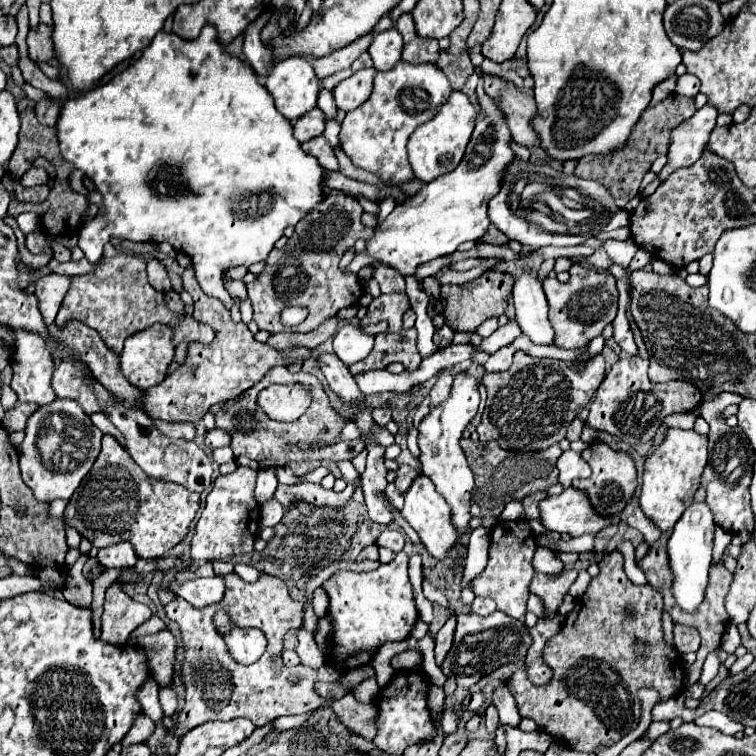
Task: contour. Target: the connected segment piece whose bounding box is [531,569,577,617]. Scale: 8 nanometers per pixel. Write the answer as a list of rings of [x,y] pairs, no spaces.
[[[567,569],[559,577],[553,577],[553,575],[547,575],[547,573],[537,573],[533,577],[531,593],[537,595],[543,601],[545,617],[555,617],[555,613],[559,611],[559,607],[563,603],[563,597],[567,595],[575,577],[577,577],[575,569]]]

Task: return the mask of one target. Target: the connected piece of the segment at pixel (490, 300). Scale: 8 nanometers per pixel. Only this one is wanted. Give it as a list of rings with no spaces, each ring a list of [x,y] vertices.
[[[485,271],[477,279],[465,285],[441,285],[443,315],[447,315],[447,325],[455,331],[475,331],[485,319],[499,317],[507,309],[507,297],[511,295],[511,285],[515,277],[503,271]]]

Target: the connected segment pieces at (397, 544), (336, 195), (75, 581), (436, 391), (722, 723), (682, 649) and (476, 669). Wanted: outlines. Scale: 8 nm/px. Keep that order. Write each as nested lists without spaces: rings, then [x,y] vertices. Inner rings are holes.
[[[385,529],[385,531],[379,535],[377,545],[379,545],[379,547],[387,547],[387,549],[391,549],[391,551],[397,553],[397,551],[401,551],[401,549],[405,547],[405,537],[403,537],[403,533],[397,531],[397,529]]]
[[[325,189],[325,199],[323,199],[323,201],[319,201],[319,205],[317,205],[311,213],[307,213],[307,217],[303,217],[303,221],[299,221],[299,223],[297,223],[295,233],[293,233],[293,237],[289,237],[287,245],[285,245],[283,249],[273,249],[273,251],[269,253],[269,257],[265,259],[265,263],[267,263],[267,265],[265,265],[263,273],[259,275],[259,279],[257,279],[257,281],[253,281],[253,283],[247,283],[249,299],[253,301],[253,321],[257,323],[257,327],[259,327],[259,329],[265,329],[265,331],[269,331],[269,333],[281,333],[281,331],[299,331],[299,333],[309,333],[309,331],[313,331],[317,325],[321,325],[327,317],[331,317],[331,315],[339,313],[341,309],[347,309],[347,307],[341,307],[341,305],[357,305],[357,303],[359,303],[359,299],[363,297],[363,285],[361,285],[361,281],[359,281],[359,275],[339,271],[339,261],[341,261],[341,257],[345,255],[345,251],[347,251],[347,249],[351,249],[351,245],[355,245],[355,241],[357,241],[357,239],[365,239],[365,241],[369,241],[369,239],[373,237],[373,233],[375,233],[375,229],[369,229],[369,227],[365,227],[365,225],[361,223],[361,215],[363,215],[363,207],[359,205],[359,201],[357,201],[355,197],[349,197],[349,195],[347,195],[347,193],[343,193],[343,191]],[[289,305],[299,305],[299,307],[307,307],[307,309],[309,309],[309,317],[307,317],[301,325],[297,325],[297,327],[285,327],[285,325],[279,321],[279,313],[281,313],[281,309],[283,309],[283,307],[289,307]]]
[[[81,553],[79,559],[75,561],[75,565],[69,569],[67,575],[67,589],[63,589],[63,597],[69,603],[81,605],[81,607],[89,607],[91,605],[91,581],[85,579],[83,575],[83,565],[89,559],[87,553]]]
[[[441,371],[437,383],[431,389],[431,405],[429,405],[429,409],[435,409],[435,405],[439,405],[439,401],[445,401],[447,393],[451,393],[451,385],[453,385],[453,375],[449,371]]]
[[[707,711],[707,713],[703,713],[701,717],[697,717],[695,723],[697,723],[697,725],[715,727],[715,729],[719,729],[719,731],[723,731],[723,733],[729,733],[729,735],[741,733],[741,731],[745,729],[743,723],[737,723],[737,721],[729,719],[729,717],[727,717],[725,713],[721,713],[721,711]]]
[[[675,625],[675,645],[679,653],[689,653],[699,649],[699,633],[693,627],[687,625]]]
[[[501,611],[491,613],[489,617],[479,615],[457,615],[457,629],[455,629],[455,641],[449,649],[441,671],[455,679],[459,687],[471,687],[475,685],[483,675],[489,675],[491,671],[499,669],[507,663],[517,663],[527,657],[527,649],[531,647],[531,631],[523,621],[511,619]]]

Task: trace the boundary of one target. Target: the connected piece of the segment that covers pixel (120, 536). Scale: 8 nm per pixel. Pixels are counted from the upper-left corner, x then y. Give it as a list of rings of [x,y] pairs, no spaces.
[[[103,435],[101,453],[87,479],[83,479],[83,485],[69,499],[67,509],[63,521],[75,527],[97,549],[129,541],[137,557],[153,559],[165,555],[187,535],[187,527],[199,509],[199,493],[175,483],[151,479],[127,457],[127,451],[115,437]]]

